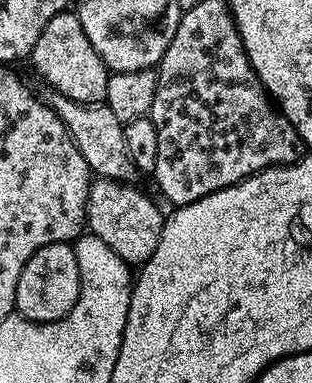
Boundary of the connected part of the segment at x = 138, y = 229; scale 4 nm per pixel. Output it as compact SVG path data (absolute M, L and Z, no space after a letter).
M101 177L91 181L90 195L86 201L86 226L89 233L100 236L100 240L104 240L104 244L108 244L108 248L112 248L112 252L116 252L116 256L120 256L126 261L127 266L141 267L142 263L147 262L152 256L152 252L156 252L158 241L162 235L163 221L164 214L158 211L157 204L148 195L141 194L134 184Z

